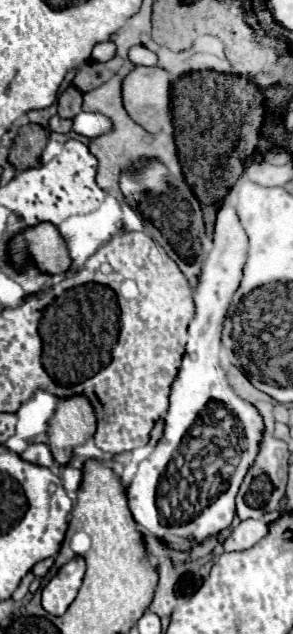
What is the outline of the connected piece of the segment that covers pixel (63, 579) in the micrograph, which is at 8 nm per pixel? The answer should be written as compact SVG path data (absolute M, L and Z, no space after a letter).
M76 556L66 566L58 570L58 574L46 584L42 590L42 606L52 616L62 616L66 608L78 594L78 588L84 578L84 558Z

